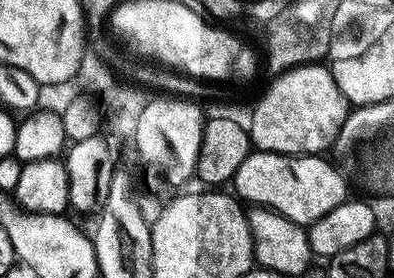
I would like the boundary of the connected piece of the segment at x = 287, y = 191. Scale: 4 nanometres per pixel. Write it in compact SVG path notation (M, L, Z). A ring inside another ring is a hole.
M251 151L247 155L247 159L243 159L243 164L233 176L231 185L232 188L237 188L236 196L242 202L250 201L248 203L250 206L273 210L279 215L291 219L291 223L308 227L313 225L317 219L323 219L323 215L327 215L327 211L339 207L339 203L343 203L350 196L349 185L345 182L344 175L331 162L324 161L325 159L321 155L292 157L282 153Z

